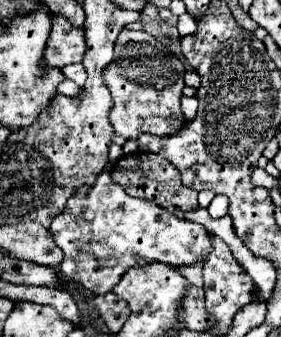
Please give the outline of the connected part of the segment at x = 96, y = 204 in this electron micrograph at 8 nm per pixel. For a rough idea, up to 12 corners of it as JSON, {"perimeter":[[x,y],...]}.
{"perimeter":[[107,169],[49,231],[95,295],[129,267],[191,265],[201,225],[129,197]]}

